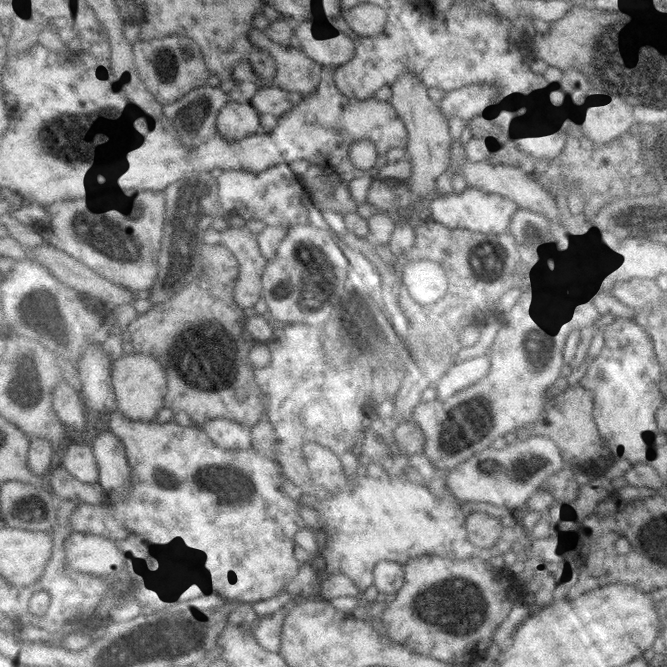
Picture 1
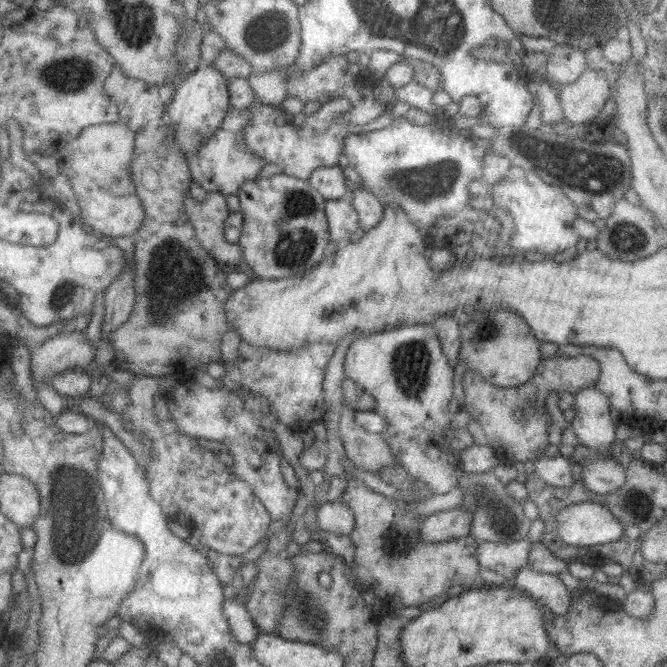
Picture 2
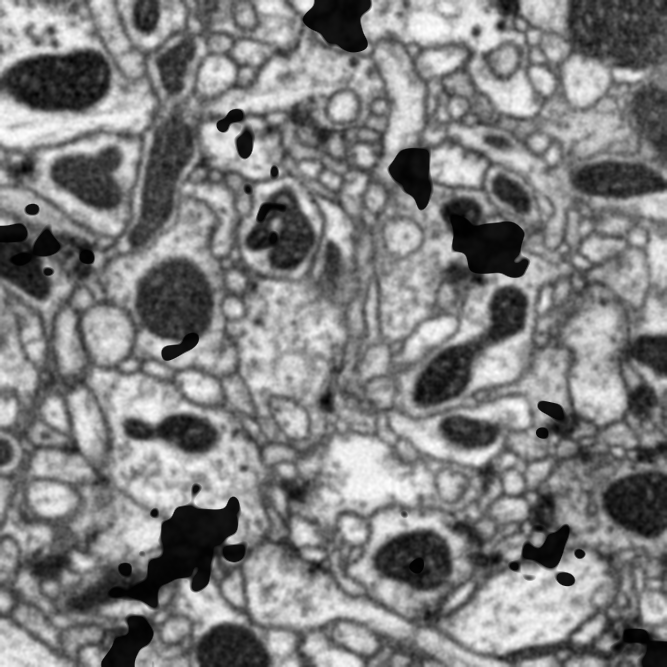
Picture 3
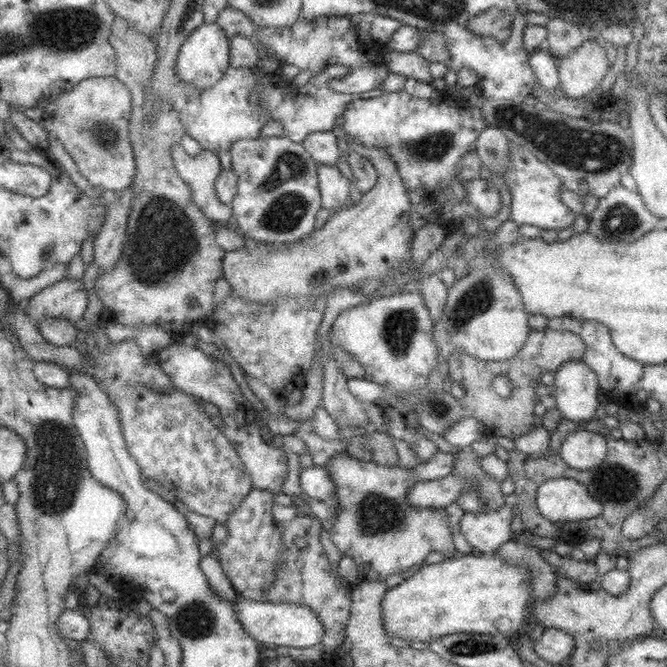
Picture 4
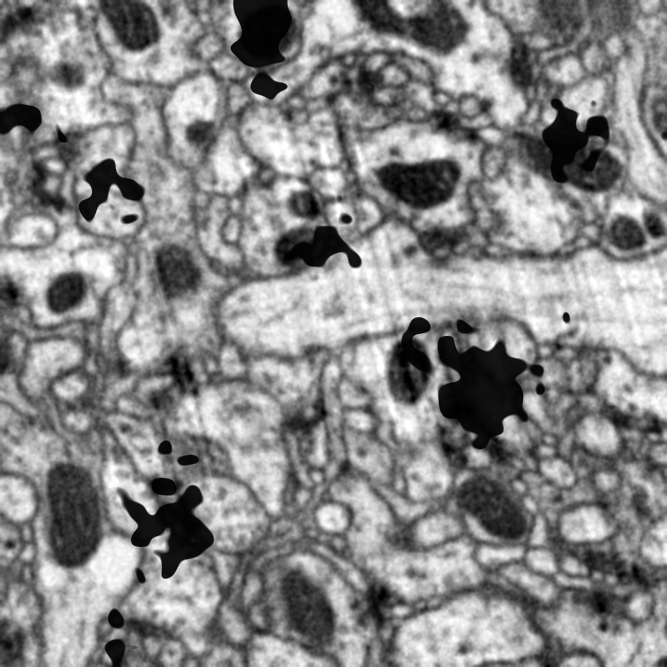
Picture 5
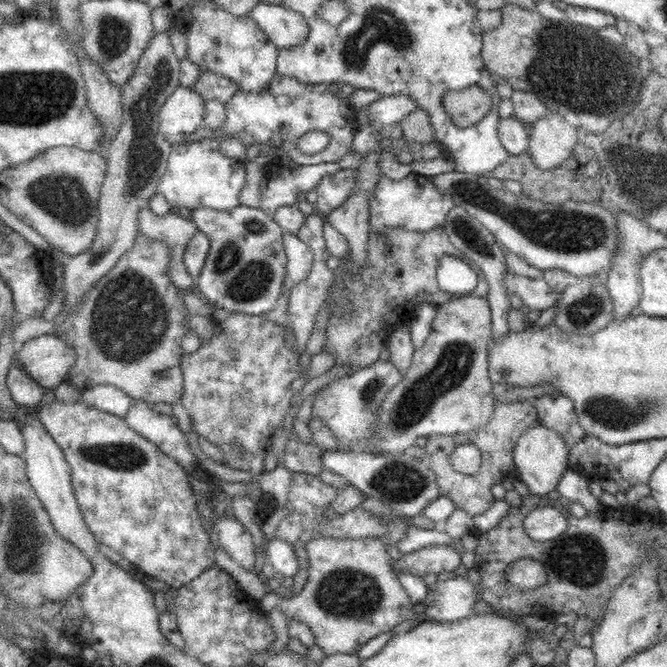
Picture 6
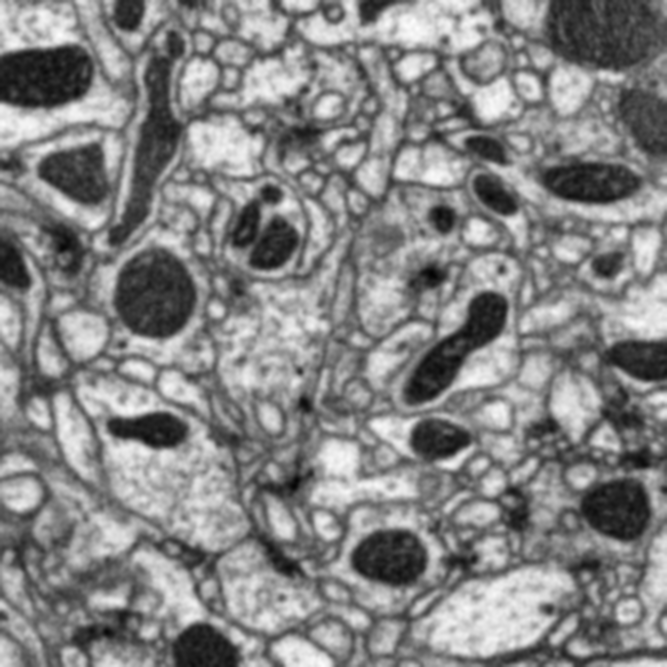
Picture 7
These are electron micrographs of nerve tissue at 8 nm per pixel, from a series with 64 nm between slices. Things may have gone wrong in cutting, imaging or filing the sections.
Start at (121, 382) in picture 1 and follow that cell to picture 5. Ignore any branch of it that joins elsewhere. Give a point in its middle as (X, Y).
(46, 361)

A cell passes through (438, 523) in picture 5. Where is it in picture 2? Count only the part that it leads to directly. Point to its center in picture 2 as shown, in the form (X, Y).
(443, 526)

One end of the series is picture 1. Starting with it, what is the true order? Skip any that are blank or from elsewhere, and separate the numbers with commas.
1, 3, 7, 6, 4, 2, 5

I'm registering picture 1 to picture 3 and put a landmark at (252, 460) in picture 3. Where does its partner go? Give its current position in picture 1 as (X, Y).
(283, 509)

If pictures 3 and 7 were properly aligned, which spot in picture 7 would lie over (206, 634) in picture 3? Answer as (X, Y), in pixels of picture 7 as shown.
(182, 632)

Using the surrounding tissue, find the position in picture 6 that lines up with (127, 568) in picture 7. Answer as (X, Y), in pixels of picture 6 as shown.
(88, 594)

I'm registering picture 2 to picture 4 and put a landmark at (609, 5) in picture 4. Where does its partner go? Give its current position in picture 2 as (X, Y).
(608, 28)

